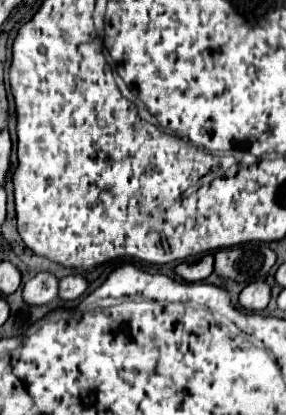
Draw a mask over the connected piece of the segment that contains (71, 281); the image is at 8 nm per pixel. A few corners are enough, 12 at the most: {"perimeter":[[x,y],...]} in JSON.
{"perimeter":[[84,275],[60,281],[60,297],[76,299],[88,289]]}

